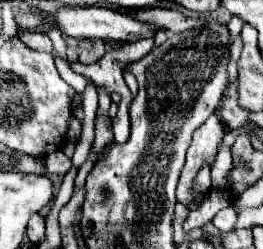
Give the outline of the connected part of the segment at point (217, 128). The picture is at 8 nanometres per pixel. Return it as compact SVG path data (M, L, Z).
M212 114L205 120L205 124L201 124L193 132L193 140L187 150L187 162L181 170L181 178L179 178L179 186L177 186L177 202L185 204L189 208L197 208L199 200L193 202L193 196L191 196L193 178L203 164L213 164L218 153L219 142L224 134L221 122L215 114Z

